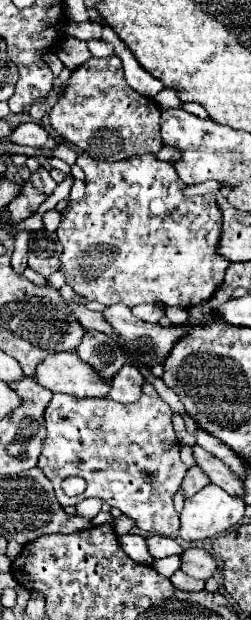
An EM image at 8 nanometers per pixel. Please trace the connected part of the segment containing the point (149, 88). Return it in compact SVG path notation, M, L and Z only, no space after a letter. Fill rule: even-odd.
M104 24L102 30L104 30L102 38L114 46L114 54L118 54L118 58L120 58L122 64L124 64L124 72L126 72L128 84L130 84L138 94L144 94L146 98L154 98L154 96L164 88L164 84L162 84L158 78L154 78L152 74L148 74L148 72L136 62L134 54L126 48L126 44L116 36L116 32L114 32L110 26Z

